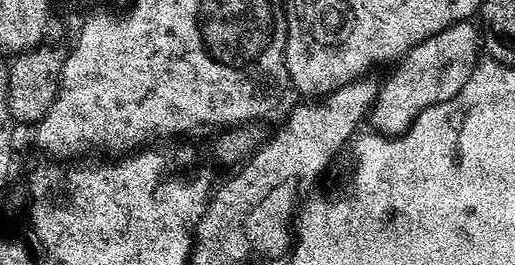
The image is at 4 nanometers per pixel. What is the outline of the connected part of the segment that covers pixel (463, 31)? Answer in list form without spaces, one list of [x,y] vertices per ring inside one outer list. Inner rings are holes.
[[[469,21],[456,23],[435,33],[435,37],[427,37],[427,41],[411,48],[408,55],[392,68],[393,73],[386,83],[380,84],[377,99],[373,102],[371,123],[373,119],[374,132],[386,137],[402,135],[415,121],[415,117],[423,113],[423,109],[451,101],[451,97],[455,97],[455,93],[459,93],[459,89],[467,85],[467,77],[471,77],[471,73],[477,68],[483,51],[483,43],[481,47],[473,25]]]

